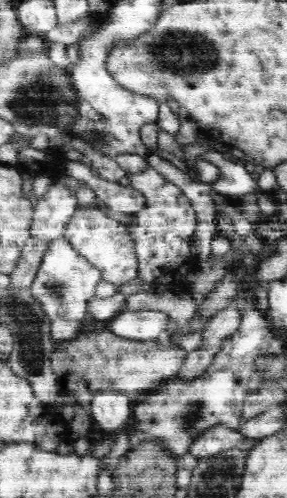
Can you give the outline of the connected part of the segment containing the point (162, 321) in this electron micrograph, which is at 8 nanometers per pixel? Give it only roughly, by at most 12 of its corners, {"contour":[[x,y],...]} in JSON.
{"contour":[[124,309],[108,328],[123,339],[164,338],[163,311]]}

